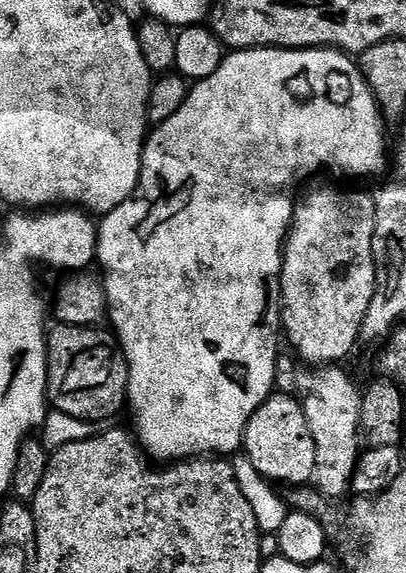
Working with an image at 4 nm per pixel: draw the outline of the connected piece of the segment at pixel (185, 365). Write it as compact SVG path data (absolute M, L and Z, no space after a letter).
M245 48L232 51L224 55L223 61L209 78L198 81L188 91L187 97L183 99L183 104L165 122L154 125L150 129L147 142L143 146L143 161L141 162L141 174L139 175L139 185L133 190L133 194L117 210L107 213L102 217L99 229L99 251L97 253L98 267L103 267L101 279L103 288L107 291L107 311L109 313L109 324L117 337L117 343L122 351L123 357L127 359L127 404L131 416L135 419L134 435L141 445L144 453L155 462L178 462L202 457L204 454L218 454L227 458L238 453L243 448L243 435L247 429L249 418L253 418L256 410L276 391L274 384L274 370L277 368L277 360L281 353L281 300L279 291L279 275L283 269L283 250L287 242L287 231L291 228L291 219L295 213L295 201L297 199L297 189L300 187L299 176L307 180L310 176L318 174L322 168L328 168L331 172L340 172L343 176L379 176L382 177L389 168L389 144L387 148L387 136L383 133L385 121L379 110L379 103L375 100L375 95L369 90L365 78L361 74L358 63L348 53L340 52L338 48Z

